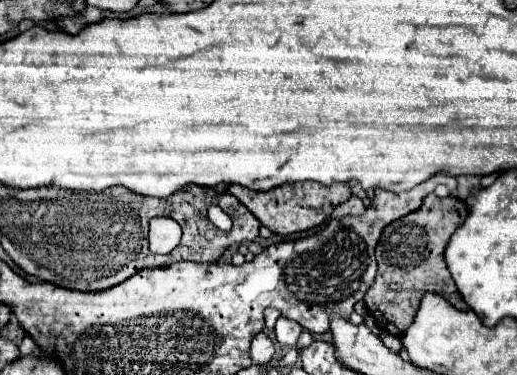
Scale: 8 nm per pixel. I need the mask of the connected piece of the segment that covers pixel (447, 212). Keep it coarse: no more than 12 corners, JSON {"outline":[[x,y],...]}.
{"outline":[[430,193],[384,227],[364,303],[402,335],[424,293],[468,309],[442,257],[468,211]]}

